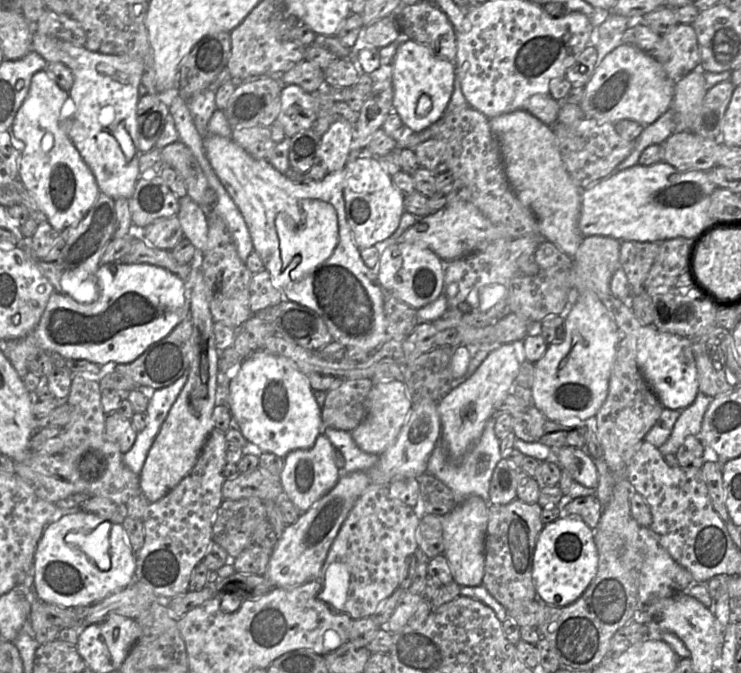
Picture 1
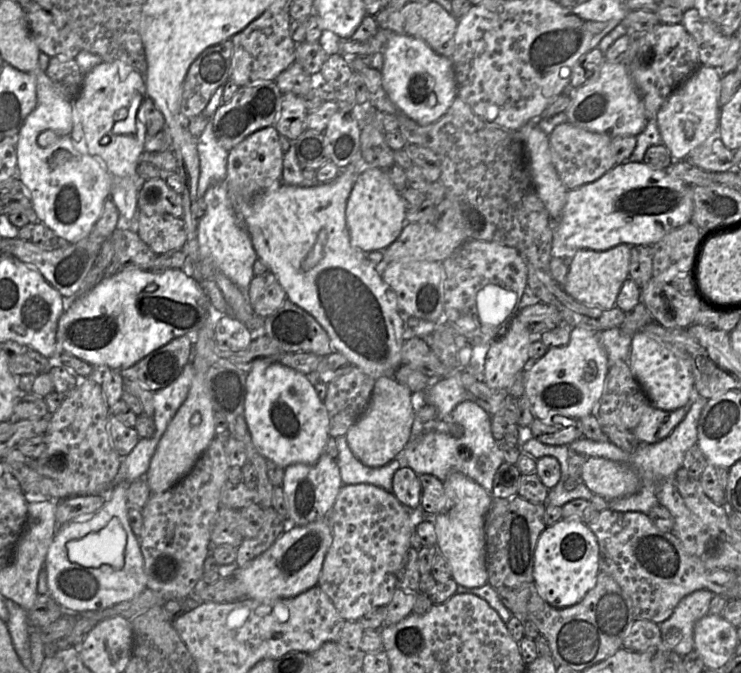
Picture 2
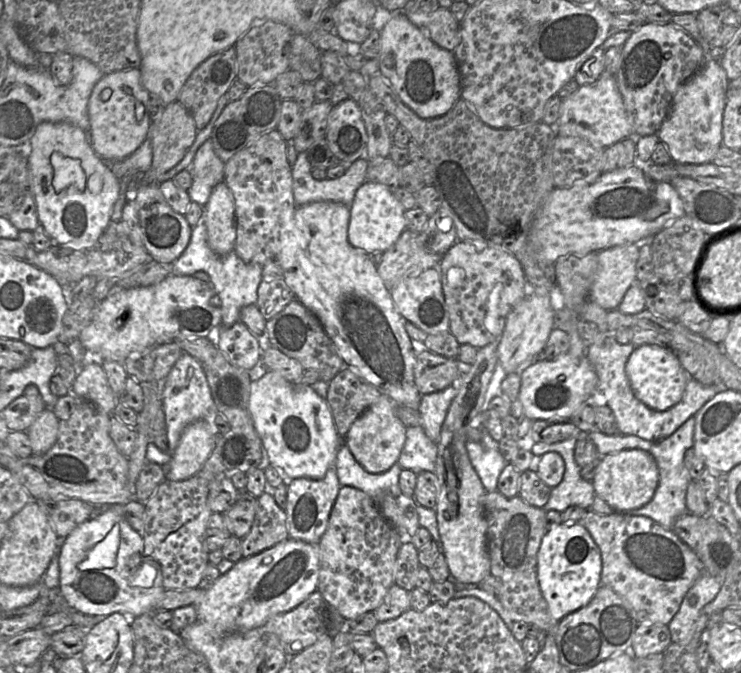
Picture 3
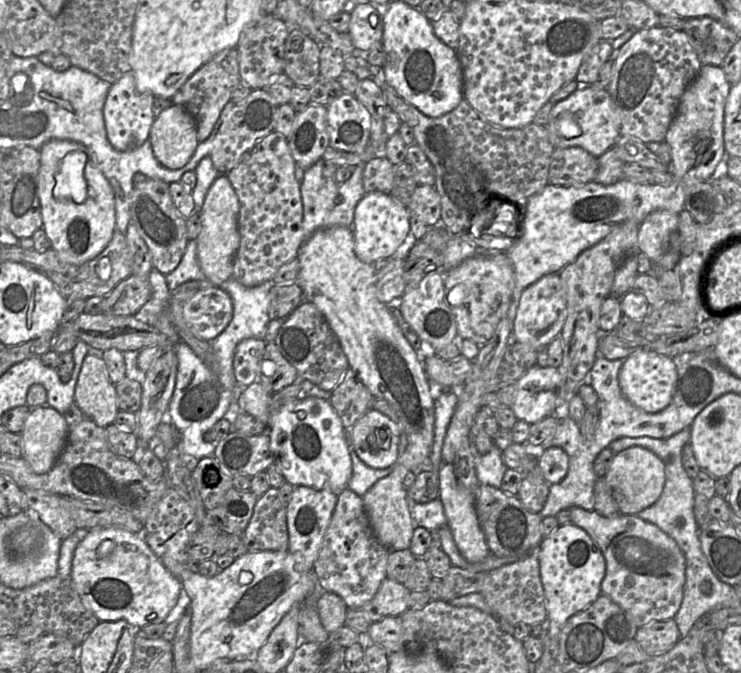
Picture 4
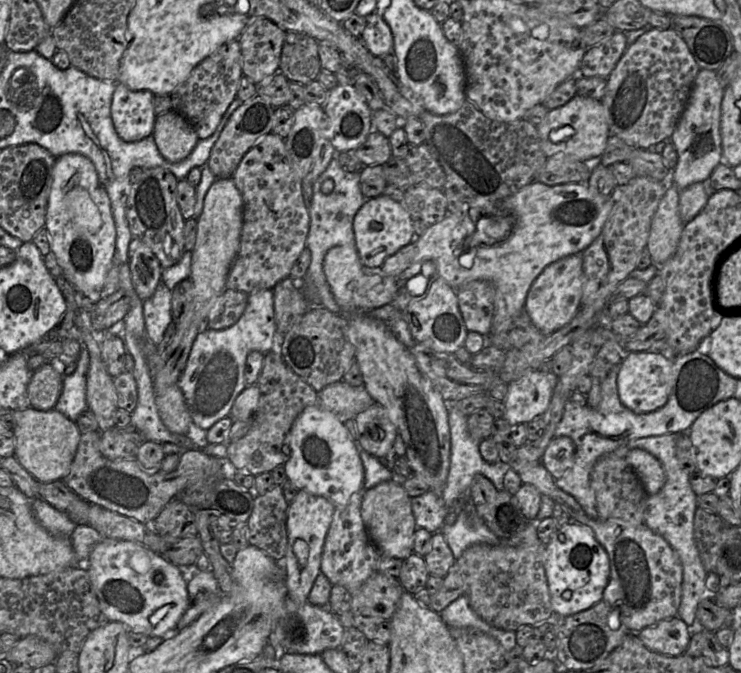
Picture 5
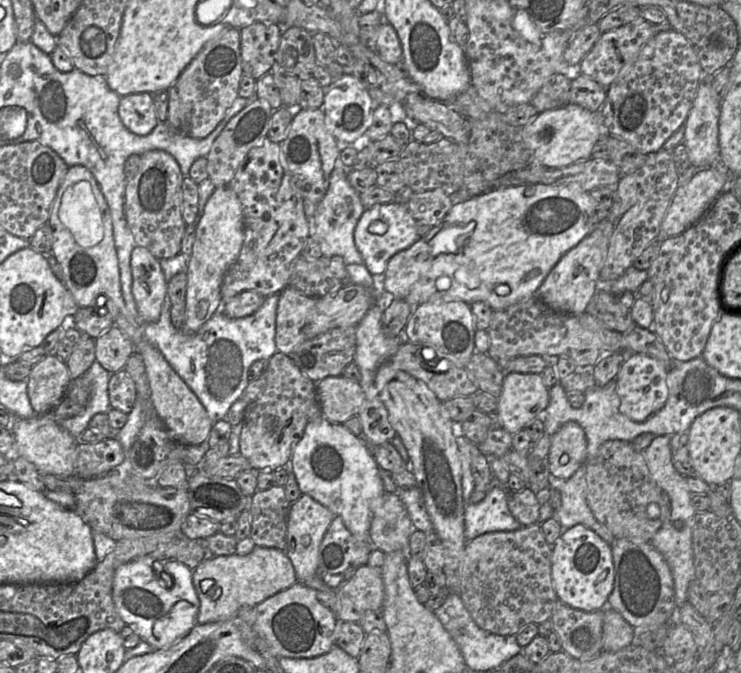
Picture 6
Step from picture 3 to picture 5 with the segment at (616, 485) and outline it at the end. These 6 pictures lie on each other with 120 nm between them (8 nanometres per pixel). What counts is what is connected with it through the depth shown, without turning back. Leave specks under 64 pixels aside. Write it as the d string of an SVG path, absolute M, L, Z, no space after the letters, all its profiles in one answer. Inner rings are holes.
M630 450L625 460L636 473L648 496L657 494L664 486L666 475L664 469L654 456L640 450Z

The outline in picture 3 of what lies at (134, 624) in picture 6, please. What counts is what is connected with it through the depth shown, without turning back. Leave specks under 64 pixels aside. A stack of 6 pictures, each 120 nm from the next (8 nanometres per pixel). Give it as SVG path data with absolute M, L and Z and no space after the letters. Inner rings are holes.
M123 505L96 507L95 514L65 538L59 556L59 567L59 588L68 603L78 612L96 617L107 617L113 613L122 613L131 617L151 614L166 591L163 586L161 566L145 554L144 540L123 516ZM133 554L140 555L140 562L129 567Z

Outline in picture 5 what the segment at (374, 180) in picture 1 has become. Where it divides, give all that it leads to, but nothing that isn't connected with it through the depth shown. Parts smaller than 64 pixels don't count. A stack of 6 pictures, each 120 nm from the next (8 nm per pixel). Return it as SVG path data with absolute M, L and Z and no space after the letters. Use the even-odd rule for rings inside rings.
M383 195L367 199L353 220L355 246L363 266L380 268L386 258L420 237L415 234L412 221L402 202Z

